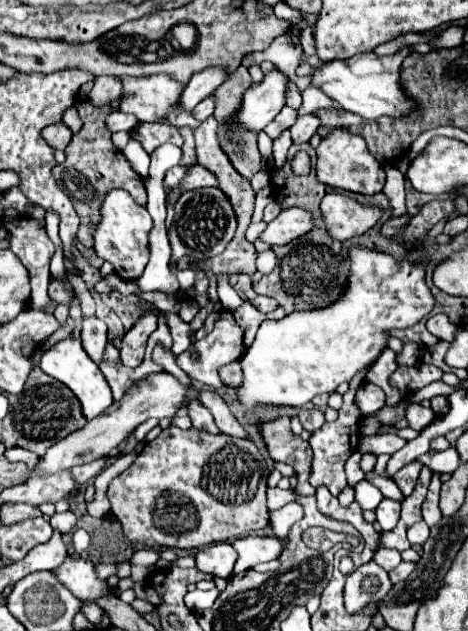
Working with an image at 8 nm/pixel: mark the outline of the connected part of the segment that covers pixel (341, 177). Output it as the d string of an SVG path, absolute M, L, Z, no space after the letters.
M336 129L328 137L324 137L316 149L316 157L316 177L328 187L364 195L374 195L384 187L386 175L382 165L368 153L364 139L358 135L350 135L346 129Z

